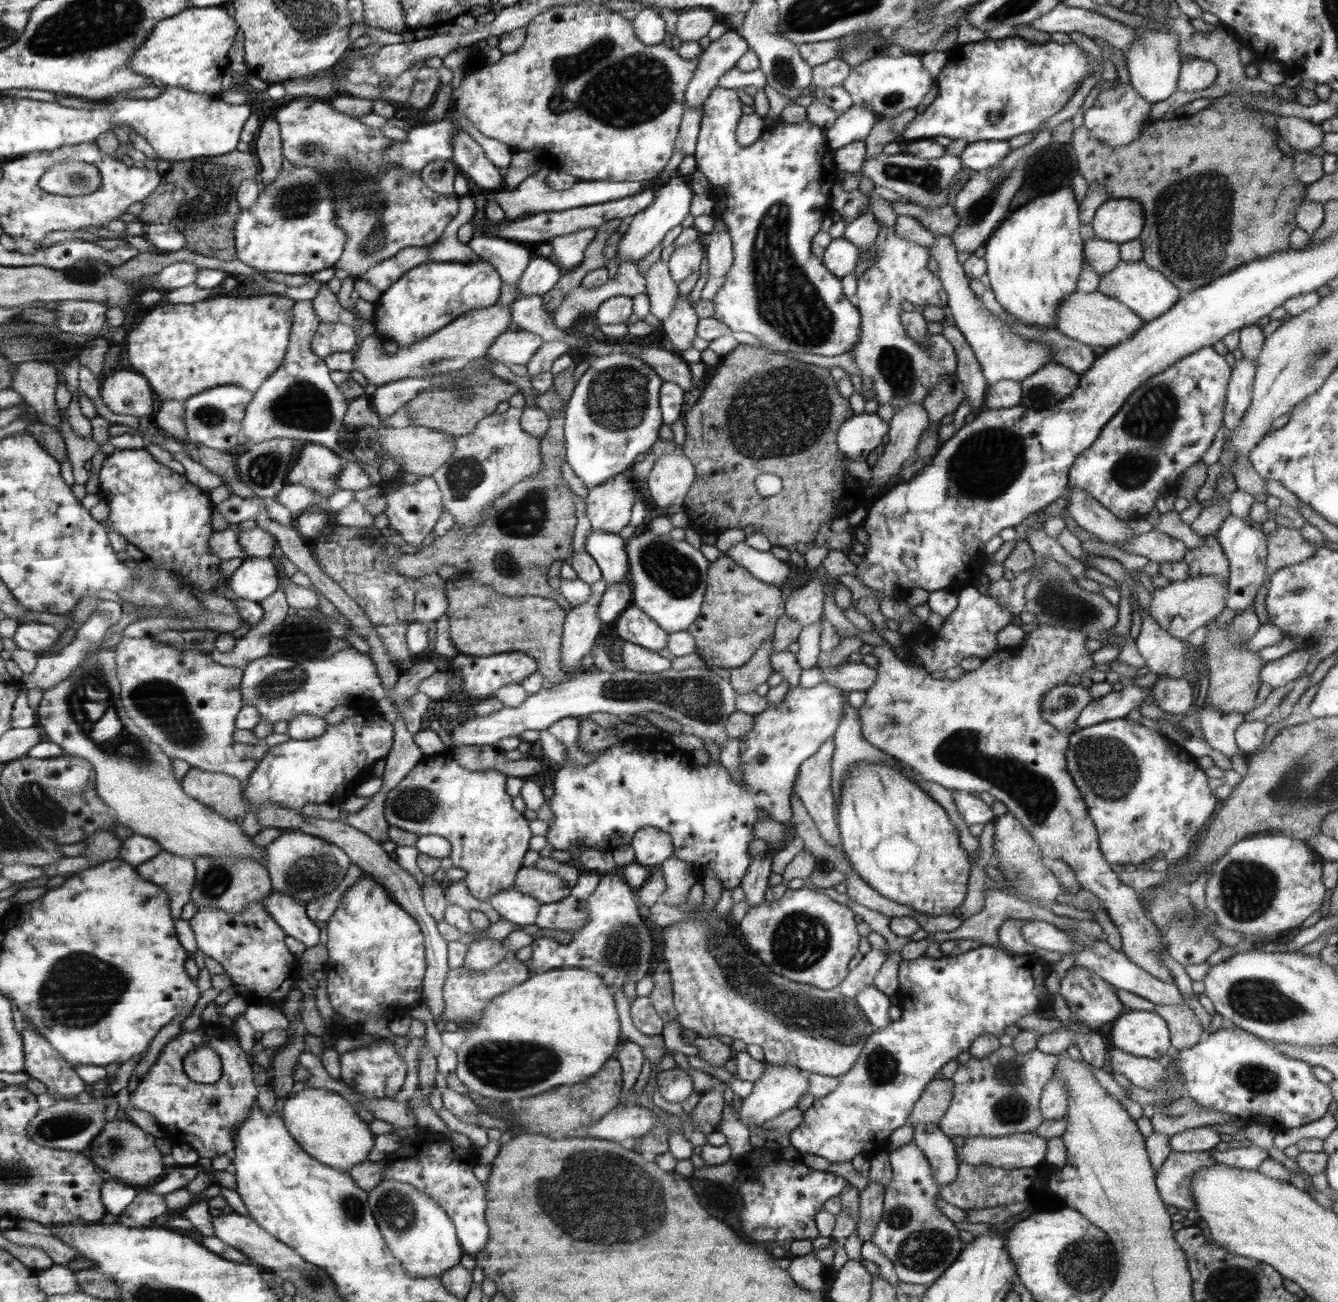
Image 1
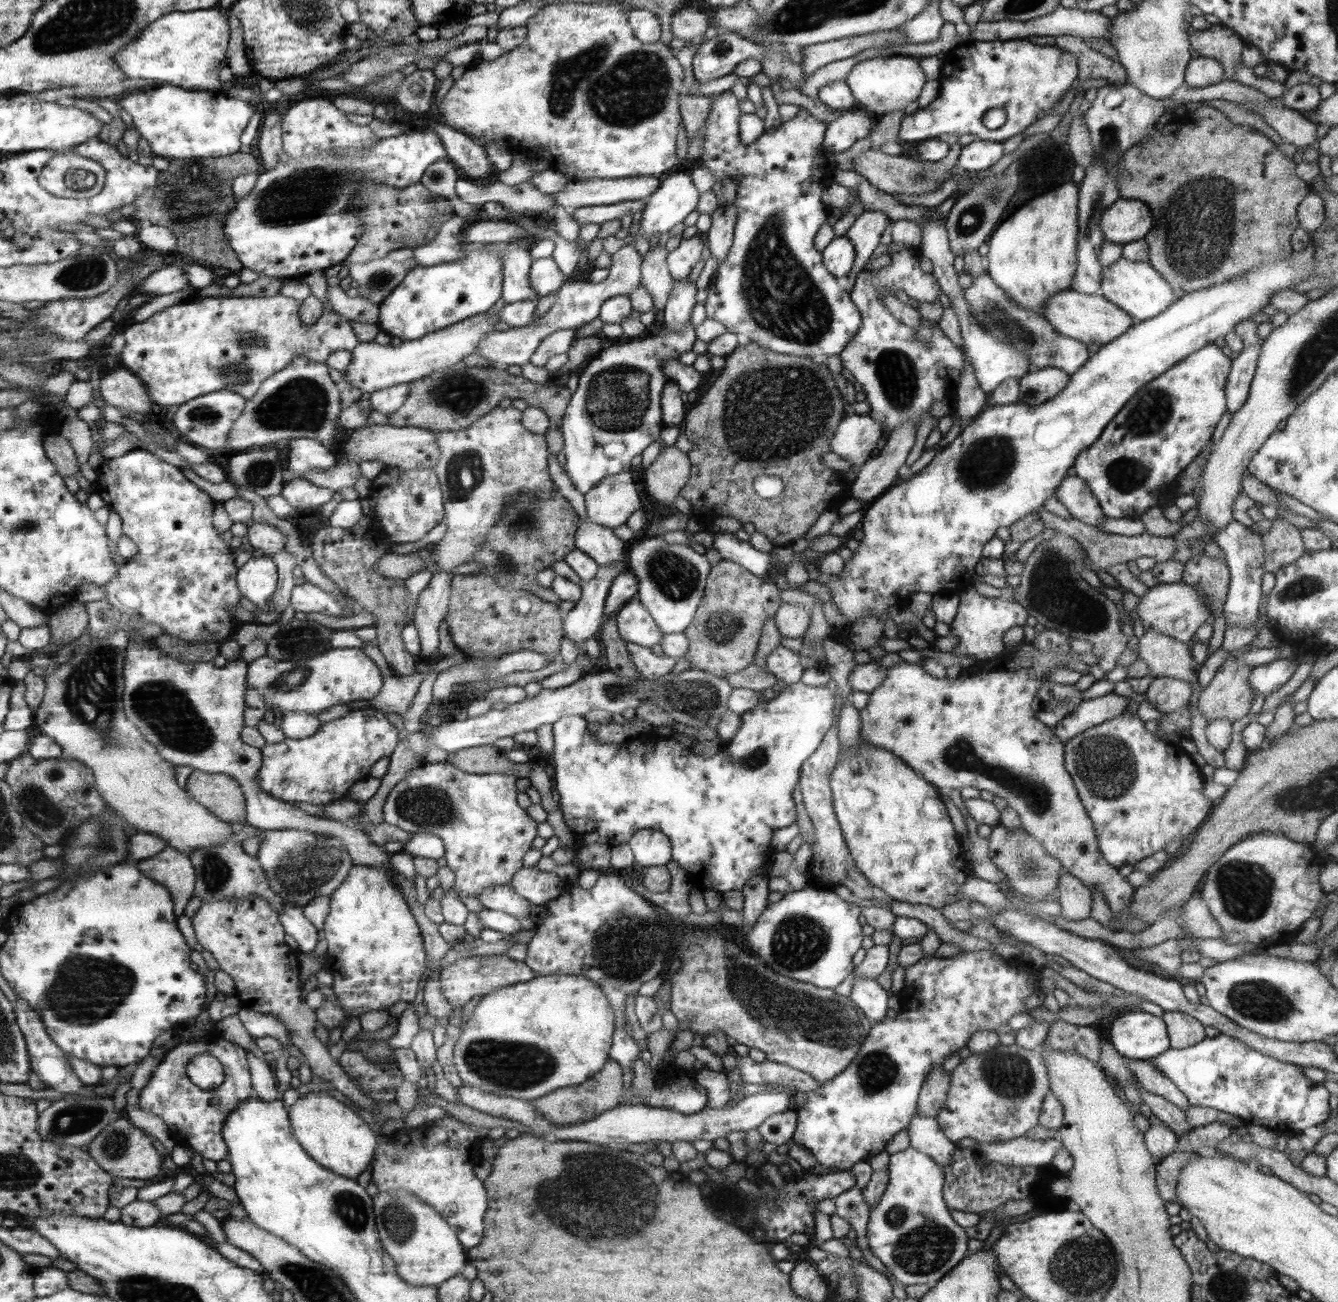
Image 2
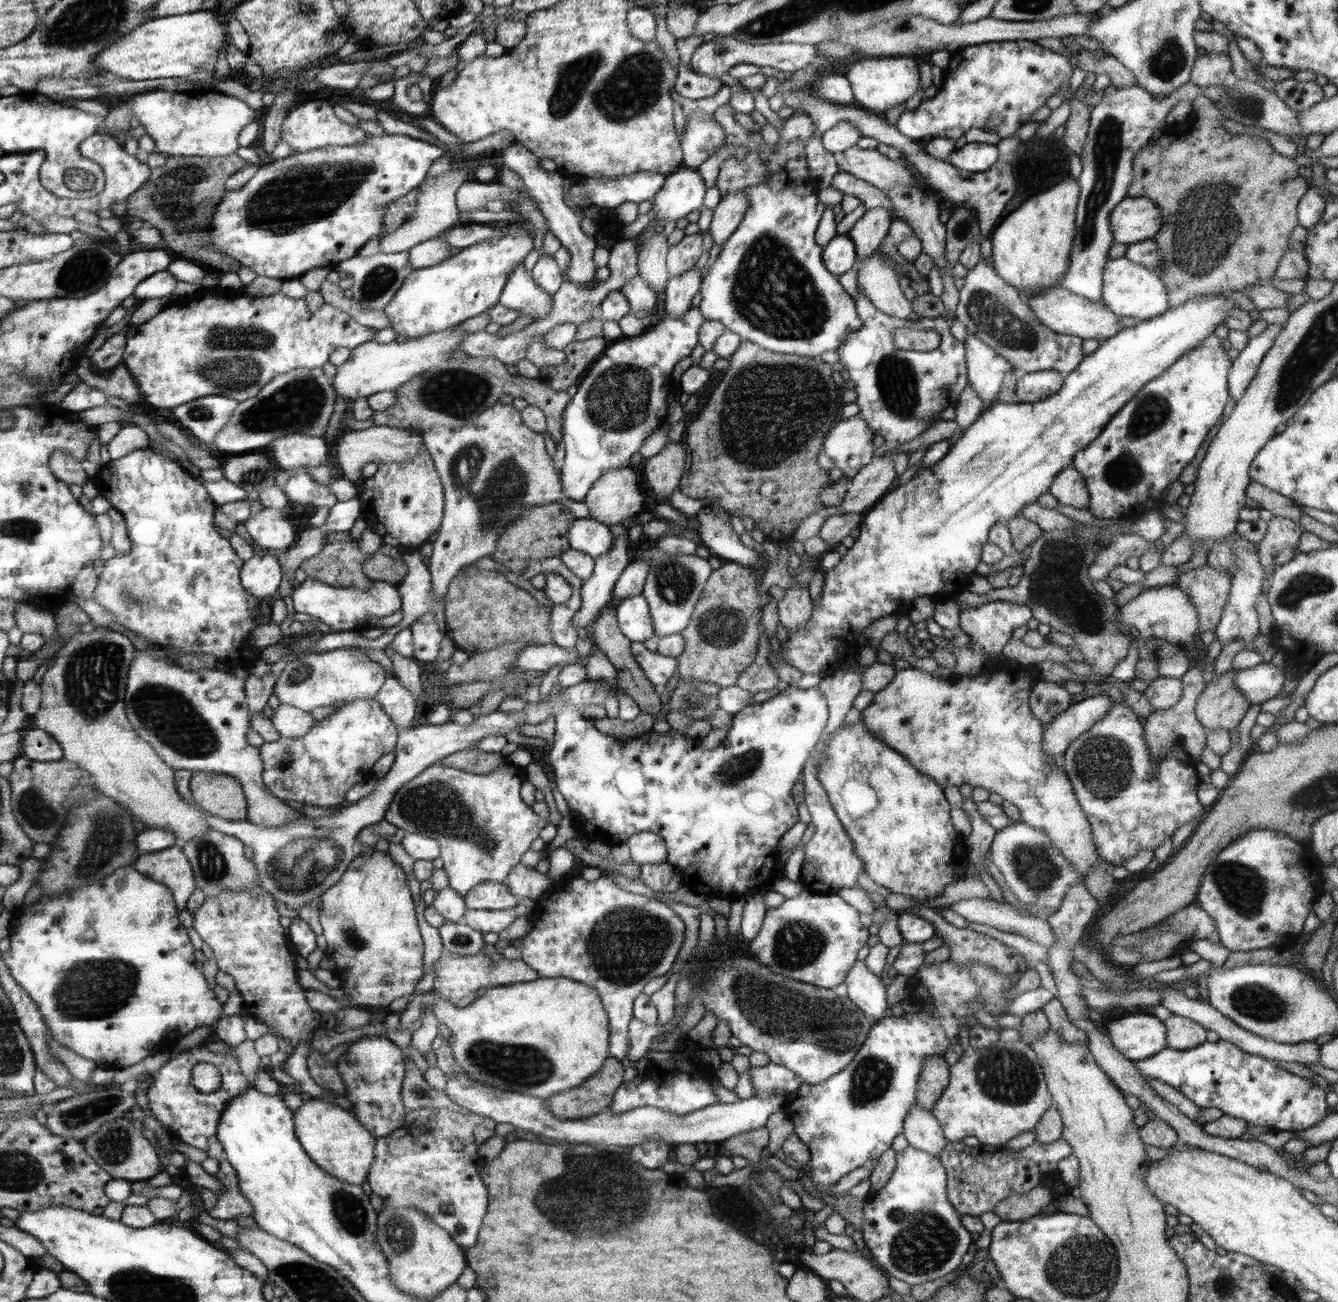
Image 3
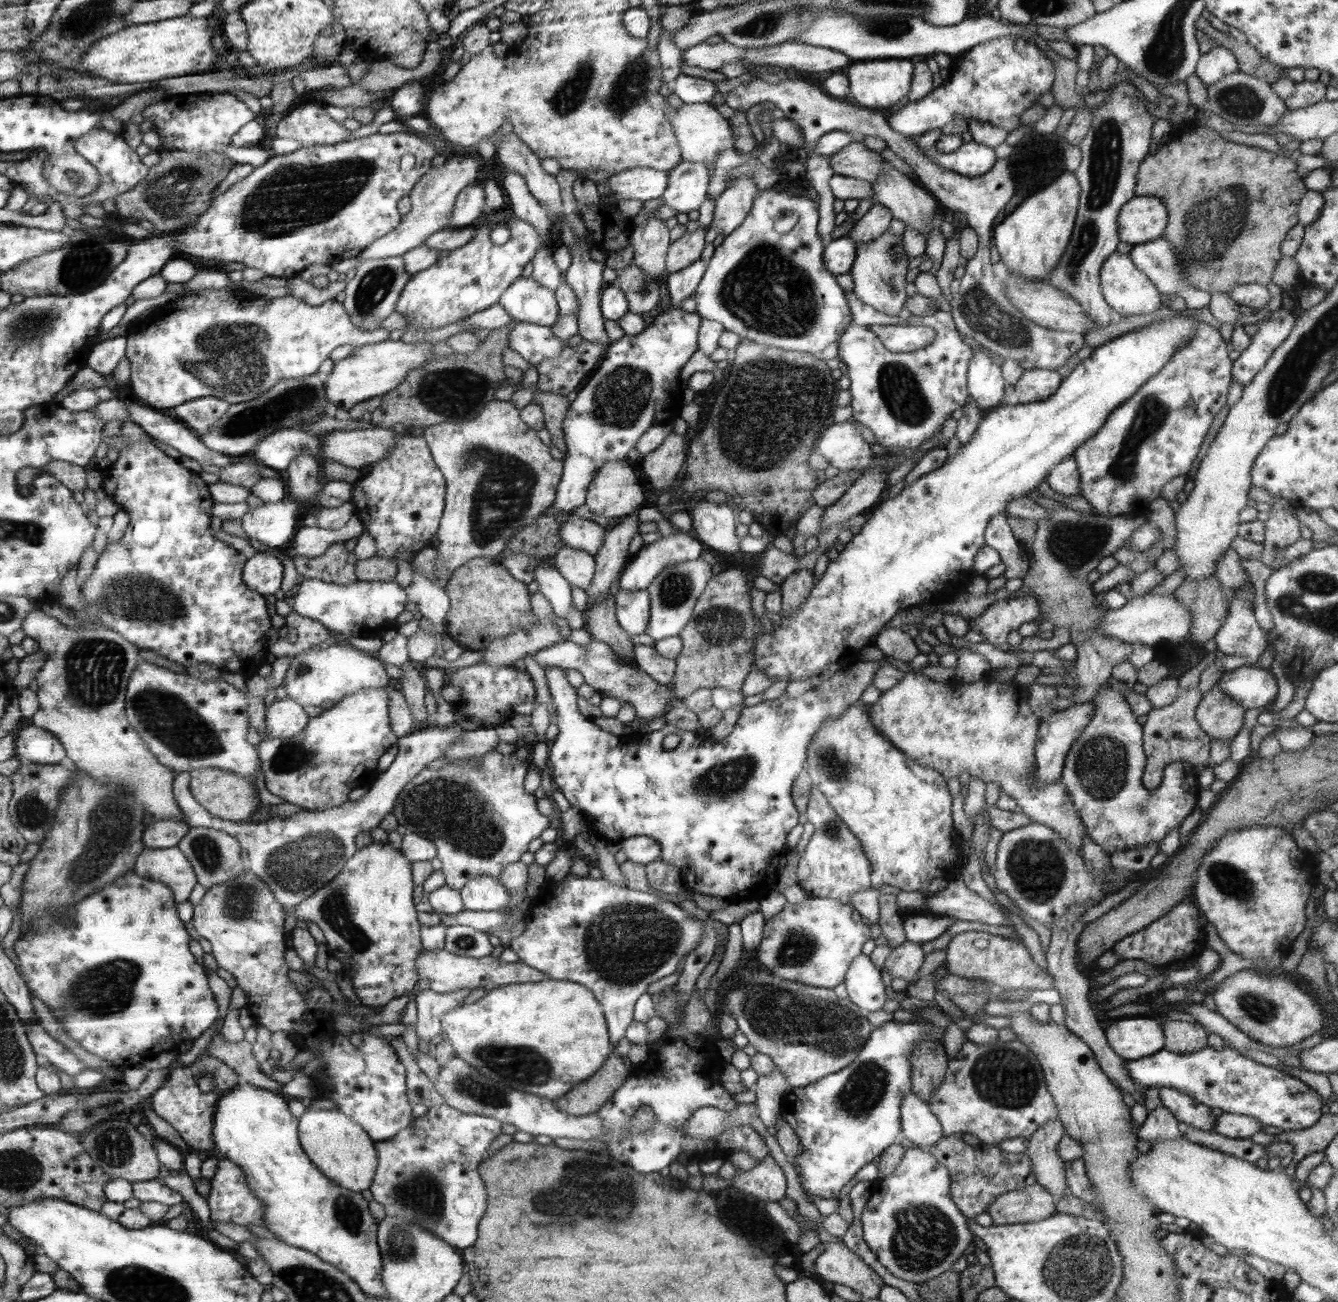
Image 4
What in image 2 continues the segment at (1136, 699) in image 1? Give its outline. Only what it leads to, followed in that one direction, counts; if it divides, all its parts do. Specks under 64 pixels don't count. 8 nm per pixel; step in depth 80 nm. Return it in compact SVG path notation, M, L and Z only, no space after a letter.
M1111 693L1101 698L1084 700L1060 724L1053 727L1055 735L1066 744L1087 728L1098 726L1107 720L1120 716L1128 709L1130 698Z

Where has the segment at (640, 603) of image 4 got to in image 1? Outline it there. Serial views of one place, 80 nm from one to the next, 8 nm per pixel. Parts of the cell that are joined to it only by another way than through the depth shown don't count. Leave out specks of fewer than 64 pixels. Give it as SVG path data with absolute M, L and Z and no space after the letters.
M633 603L622 612L615 625L618 638L627 644L639 645L656 653L668 645L668 632Z

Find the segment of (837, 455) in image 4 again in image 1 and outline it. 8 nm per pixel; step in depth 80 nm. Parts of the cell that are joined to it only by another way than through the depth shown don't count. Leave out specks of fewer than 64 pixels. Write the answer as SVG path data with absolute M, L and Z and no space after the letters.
M860 413L851 416L838 429L839 449L852 461L866 461L873 450L882 444L889 425L878 413Z

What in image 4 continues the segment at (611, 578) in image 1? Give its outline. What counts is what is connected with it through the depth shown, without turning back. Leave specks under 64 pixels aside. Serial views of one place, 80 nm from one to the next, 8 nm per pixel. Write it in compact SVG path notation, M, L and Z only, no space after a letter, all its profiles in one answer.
M570 514L561 526L561 537L566 546L582 549L595 556L603 545L606 531L607 528L597 520Z

